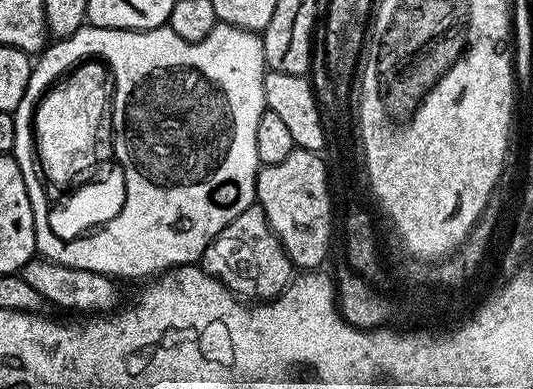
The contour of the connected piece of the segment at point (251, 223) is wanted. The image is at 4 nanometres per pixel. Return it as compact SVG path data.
M257 204L244 208L244 212L240 212L232 224L228 224L228 228L221 230L211 240L209 248L201 256L200 265L206 273L219 279L243 299L273 300L292 281L290 257L286 255L286 249L272 232L261 206Z

